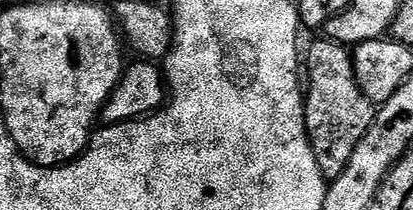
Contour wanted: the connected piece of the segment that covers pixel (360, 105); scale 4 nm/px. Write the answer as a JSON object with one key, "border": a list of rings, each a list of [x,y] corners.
{"border":[[[330,40],[315,42],[305,50],[305,105],[303,115],[307,125],[307,139],[313,148],[317,168],[330,180],[345,172],[353,148],[361,144],[361,136],[369,132],[375,119],[376,107],[361,92],[353,72],[352,51]]]}

